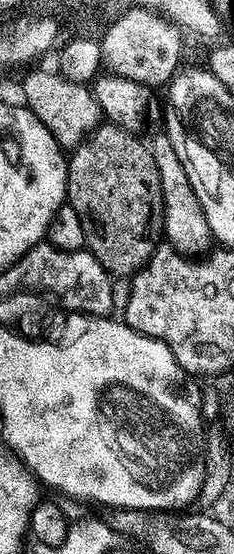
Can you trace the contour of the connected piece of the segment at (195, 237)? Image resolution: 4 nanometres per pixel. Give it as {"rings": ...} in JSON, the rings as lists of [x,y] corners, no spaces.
{"rings":[[[158,128],[148,138],[148,145],[152,160],[156,160],[156,172],[160,174],[162,233],[165,241],[187,256],[196,256],[207,251],[211,245],[209,242],[212,242],[208,220],[204,216],[204,208],[200,208],[200,200],[196,200],[196,192],[192,192],[192,180],[188,180],[188,172],[184,172],[184,164],[180,164],[180,156],[176,156],[176,148],[169,134],[165,129]]]}

